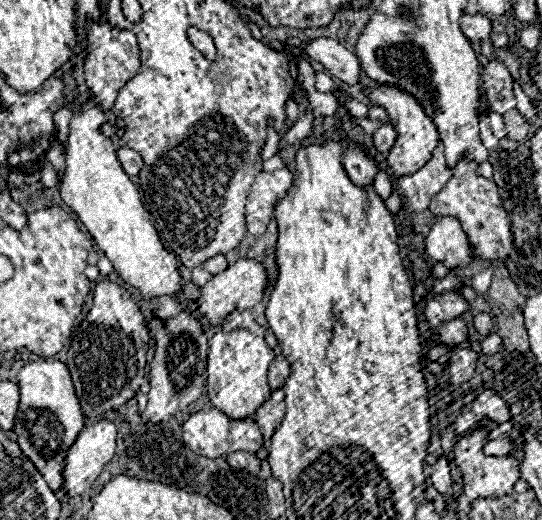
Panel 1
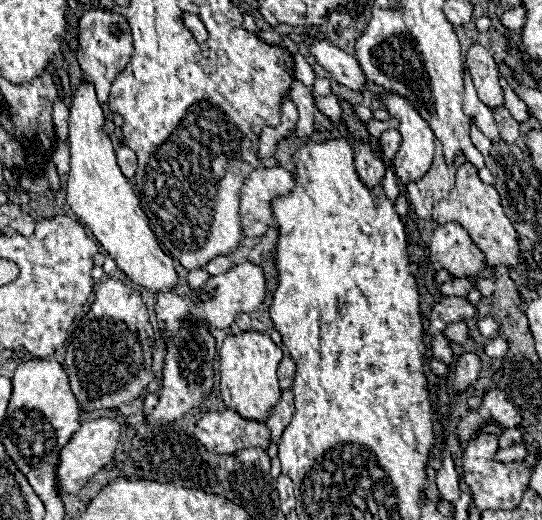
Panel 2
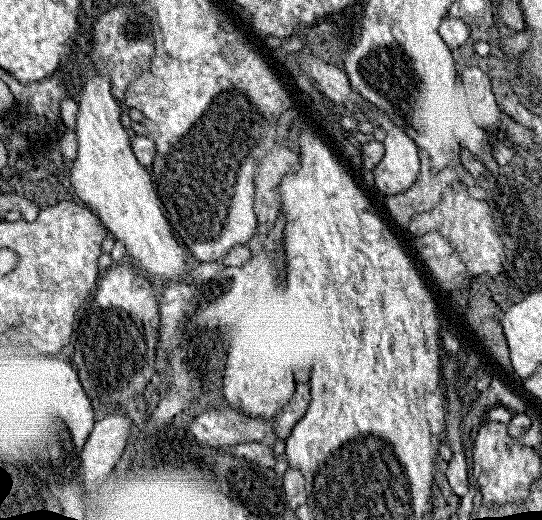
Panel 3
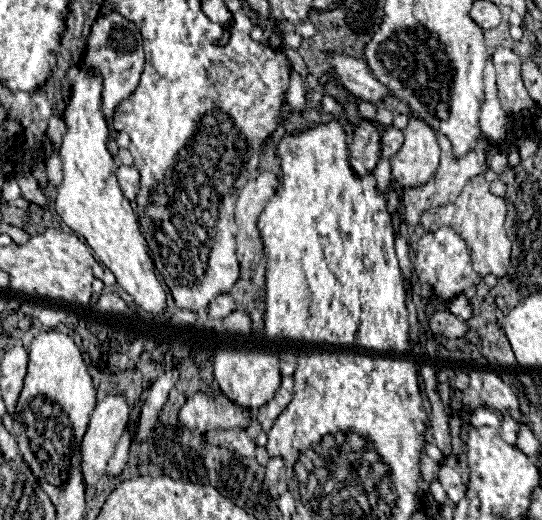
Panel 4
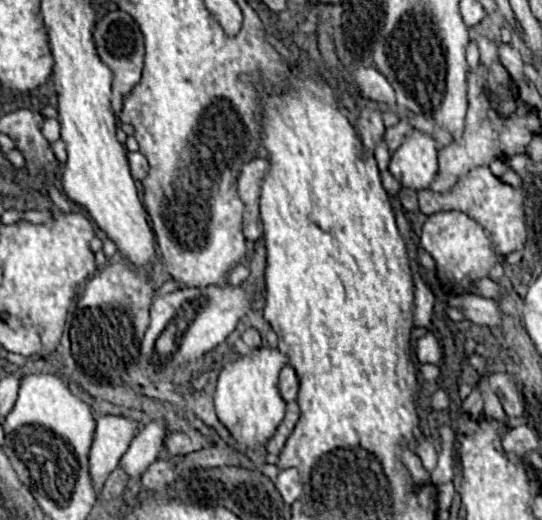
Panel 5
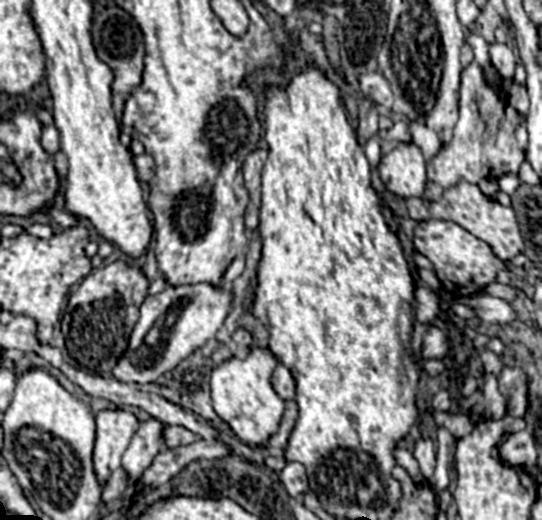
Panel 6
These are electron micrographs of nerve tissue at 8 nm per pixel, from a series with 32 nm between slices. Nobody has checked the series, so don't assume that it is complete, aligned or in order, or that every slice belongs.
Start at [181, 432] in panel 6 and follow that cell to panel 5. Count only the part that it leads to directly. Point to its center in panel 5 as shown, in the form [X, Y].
[178, 444]

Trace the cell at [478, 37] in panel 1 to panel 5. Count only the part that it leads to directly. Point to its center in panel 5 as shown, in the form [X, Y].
[473, 12]

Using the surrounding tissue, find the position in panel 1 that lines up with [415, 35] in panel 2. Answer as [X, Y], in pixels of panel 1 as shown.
[427, 42]

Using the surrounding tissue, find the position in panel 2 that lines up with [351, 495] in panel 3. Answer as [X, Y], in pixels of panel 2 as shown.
[333, 498]

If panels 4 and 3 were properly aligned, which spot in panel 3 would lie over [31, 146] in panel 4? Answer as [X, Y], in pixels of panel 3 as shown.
[44, 124]

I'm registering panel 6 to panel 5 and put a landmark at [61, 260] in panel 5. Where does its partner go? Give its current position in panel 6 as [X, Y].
[56, 266]

